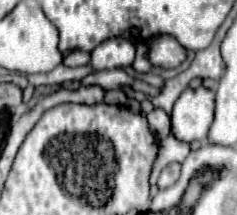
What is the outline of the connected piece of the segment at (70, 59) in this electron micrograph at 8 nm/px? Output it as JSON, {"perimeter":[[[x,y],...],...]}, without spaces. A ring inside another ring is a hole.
{"perimeter":[[[70,51],[64,57],[64,65],[68,67],[78,67],[78,65],[88,65],[90,63],[90,53],[86,51]]]}

